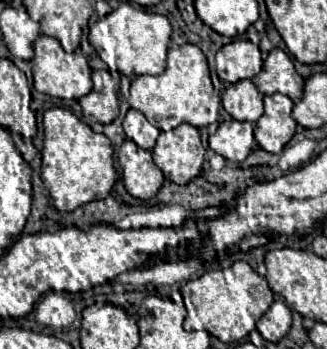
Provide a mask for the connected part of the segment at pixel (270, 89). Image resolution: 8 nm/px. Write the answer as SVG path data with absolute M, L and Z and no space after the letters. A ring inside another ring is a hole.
M275 48L263 62L263 70L253 78L253 84L261 94L279 92L297 102L303 96L305 80L295 72L291 58L281 48Z

